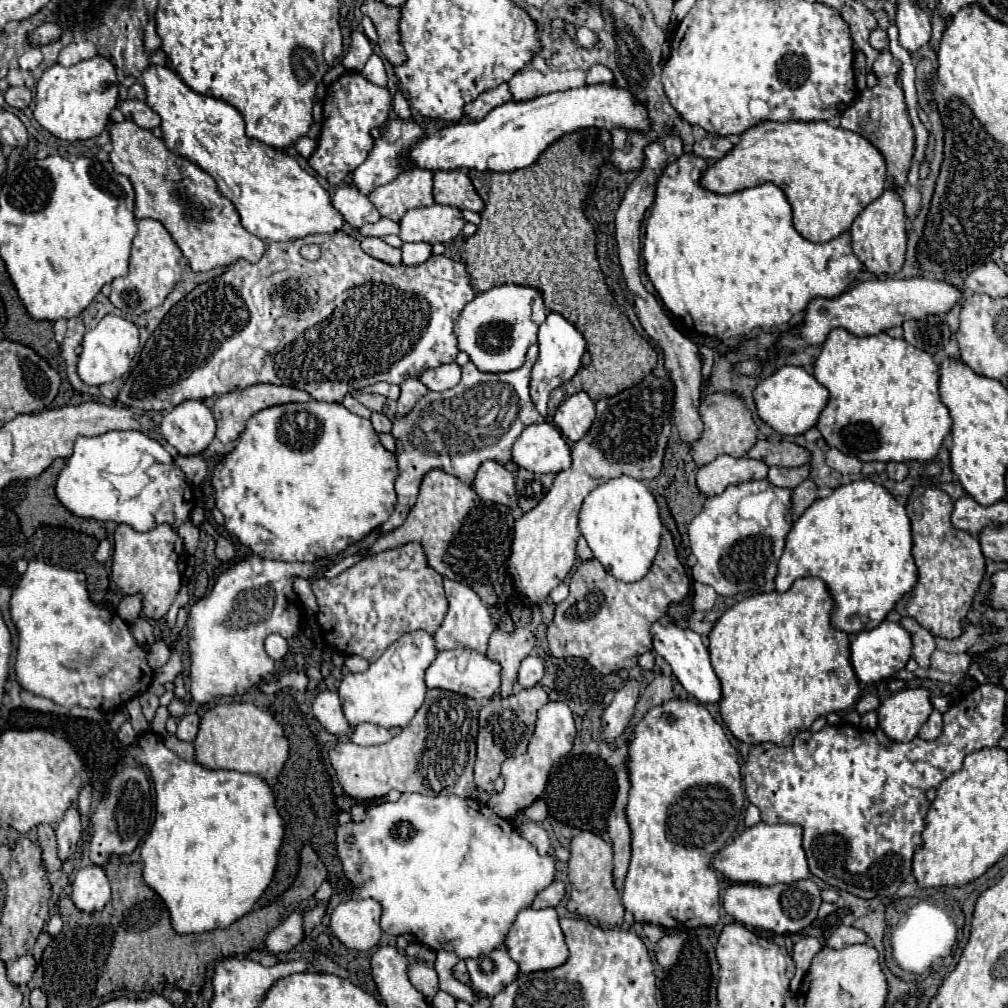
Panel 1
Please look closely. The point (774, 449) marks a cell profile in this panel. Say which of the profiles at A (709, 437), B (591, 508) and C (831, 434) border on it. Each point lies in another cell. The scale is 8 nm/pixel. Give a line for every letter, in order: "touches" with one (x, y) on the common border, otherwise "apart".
A: touches (751, 447)
B: apart
C: apart

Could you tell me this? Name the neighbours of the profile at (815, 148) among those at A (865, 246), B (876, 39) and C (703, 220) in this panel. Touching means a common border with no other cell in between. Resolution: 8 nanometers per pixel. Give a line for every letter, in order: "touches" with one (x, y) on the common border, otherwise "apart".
A: touches (866, 206)
B: apart
C: touches (785, 196)

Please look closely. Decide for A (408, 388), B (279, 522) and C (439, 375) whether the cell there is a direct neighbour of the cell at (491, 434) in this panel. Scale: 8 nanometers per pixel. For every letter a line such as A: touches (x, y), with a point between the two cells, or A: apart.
A: touches (413, 405)
B: touches (395, 494)
C: touches (448, 388)

